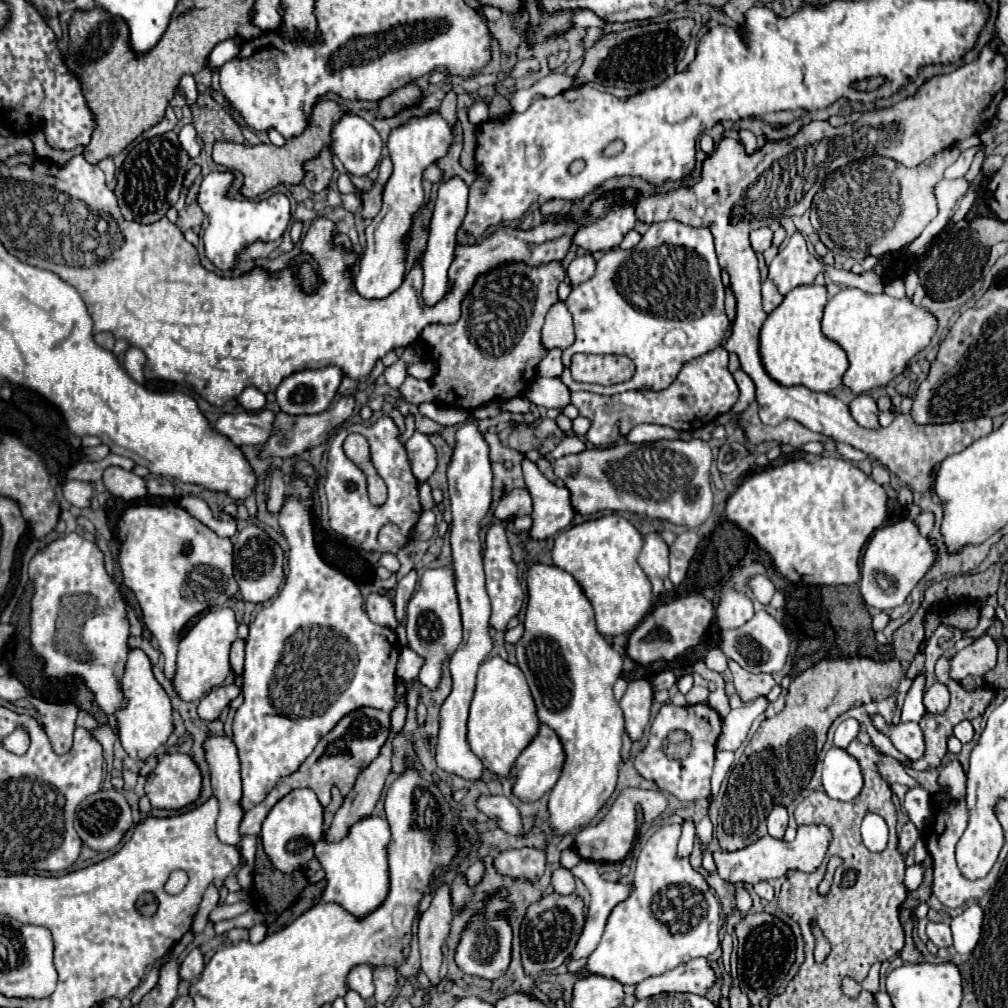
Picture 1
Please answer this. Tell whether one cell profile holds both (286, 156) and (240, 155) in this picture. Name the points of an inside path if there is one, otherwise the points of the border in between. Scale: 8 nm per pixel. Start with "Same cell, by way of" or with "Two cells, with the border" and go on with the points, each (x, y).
Same cell, by way of (259, 161)

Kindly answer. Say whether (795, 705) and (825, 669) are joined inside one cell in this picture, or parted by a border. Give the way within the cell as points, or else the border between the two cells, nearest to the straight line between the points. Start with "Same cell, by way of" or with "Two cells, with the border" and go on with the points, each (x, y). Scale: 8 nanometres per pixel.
Same cell, by way of (794, 704)

